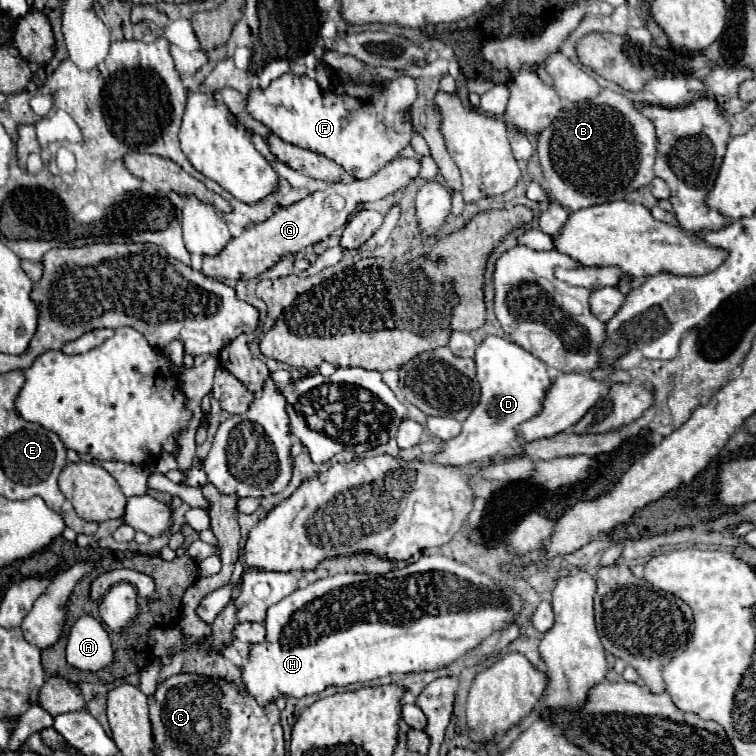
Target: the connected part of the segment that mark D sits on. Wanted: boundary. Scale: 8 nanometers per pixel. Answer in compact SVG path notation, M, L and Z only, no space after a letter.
M490 335L476 349L476 367L478 367L478 383L482 389L480 403L474 407L470 417L464 421L462 433L456 439L446 441L444 451L438 455L424 455L426 461L436 461L440 465L468 465L472 461L486 461L500 451L508 449L514 441L518 441L518 425L534 419L542 411L542 403L548 387L552 385L552 377L546 365L524 351L514 341L504 337Z

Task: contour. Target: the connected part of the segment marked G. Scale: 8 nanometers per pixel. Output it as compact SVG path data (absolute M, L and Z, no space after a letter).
M398 157L390 161L384 169L380 169L376 175L360 181L354 179L350 183L330 183L324 189L308 195L306 199L278 209L268 221L256 223L242 231L240 237L232 239L224 253L220 257L204 257L202 273L208 277L220 277L220 279L254 279L262 275L264 271L272 269L282 257L294 255L306 247L316 245L318 241L326 239L332 231L346 225L348 215L356 211L358 203L366 201L378 201L388 195L392 195L398 189L404 189L412 179L416 179L420 173L420 159L416 157Z

